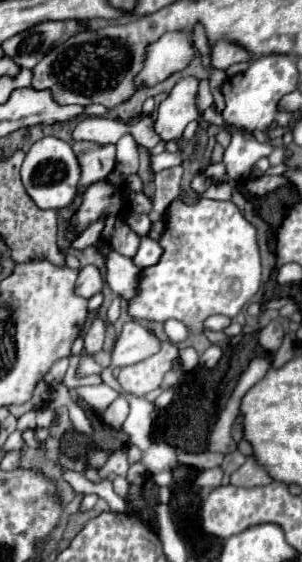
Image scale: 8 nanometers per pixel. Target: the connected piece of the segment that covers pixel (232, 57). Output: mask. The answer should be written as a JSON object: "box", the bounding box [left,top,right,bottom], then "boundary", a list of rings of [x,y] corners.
{"box":[211,41,251,71],"boundary":[[[227,41],[217,43],[211,51],[211,63],[215,69],[221,69],[221,71],[227,71],[231,65],[243,63],[249,59],[251,59],[251,55],[245,49],[237,47],[233,43],[227,43]]]}

